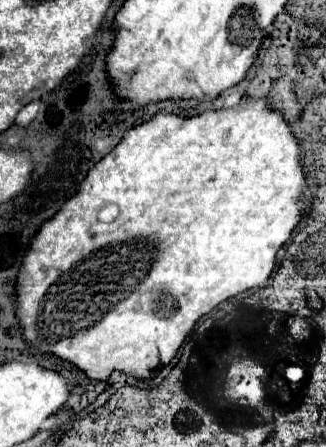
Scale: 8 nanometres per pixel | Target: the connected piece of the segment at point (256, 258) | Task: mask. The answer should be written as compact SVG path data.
M242 98L232 108L204 110L196 116L182 114L154 114L148 122L134 126L124 134L118 146L112 148L94 168L90 168L86 180L80 184L78 192L58 210L54 218L42 224L36 232L30 250L24 256L22 272L18 274L18 302L16 314L24 328L24 340L38 348L40 352L50 352L62 360L72 362L88 374L92 380L108 380L114 370L120 370L138 380L148 380L152 370L168 364L184 338L190 334L200 316L214 310L220 302L242 294L250 288L266 286L274 266L278 250L288 242L294 228L302 220L302 198L310 196L310 186L306 180L304 154L300 140L292 134L280 110L270 108L268 98Z

